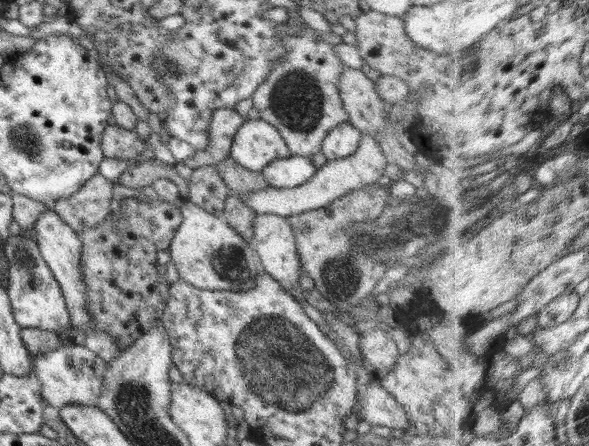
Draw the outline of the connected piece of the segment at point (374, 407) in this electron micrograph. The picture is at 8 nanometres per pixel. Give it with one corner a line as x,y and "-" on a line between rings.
375,380
366,387
360,388
360,406
356,406
359,417
372,425
381,425
391,429
408,429
408,414
388,391
385,391

